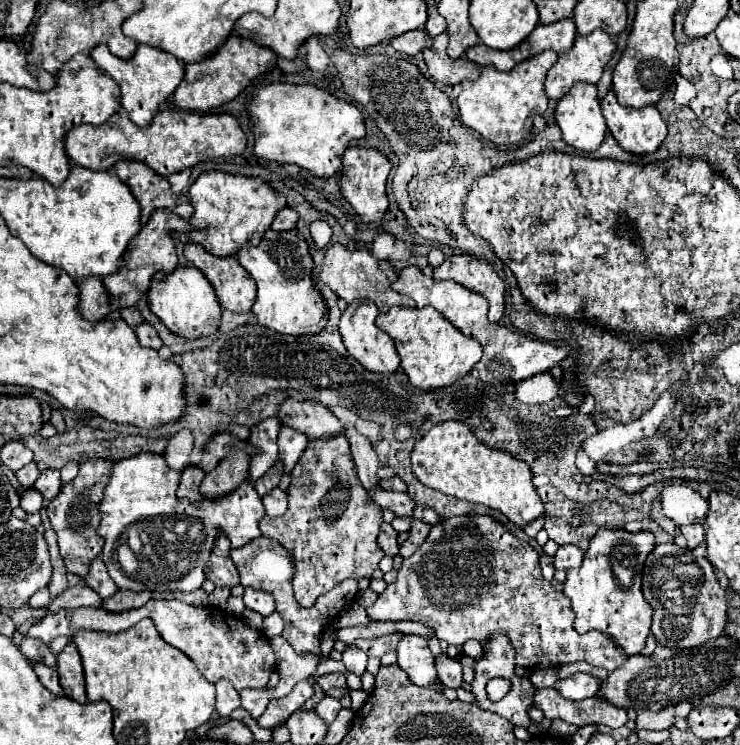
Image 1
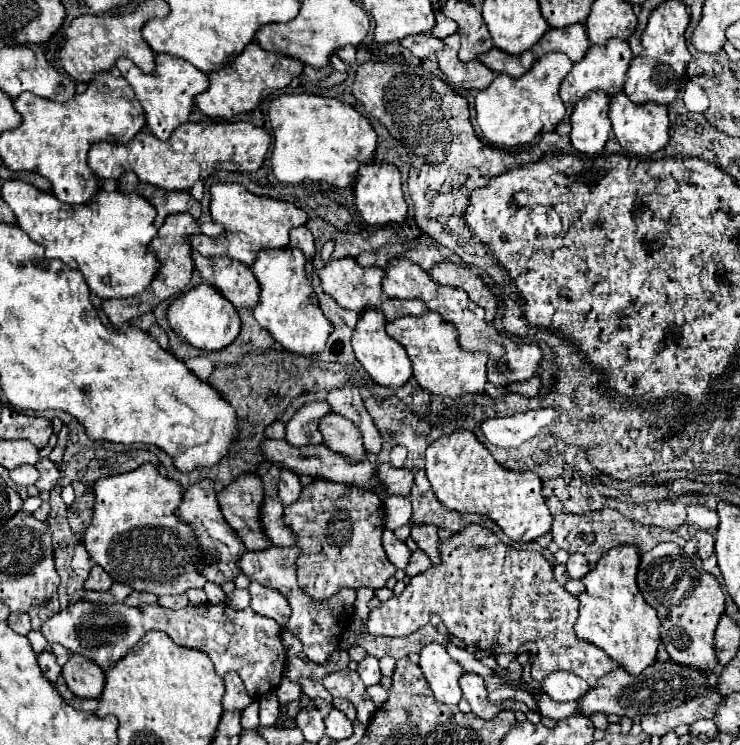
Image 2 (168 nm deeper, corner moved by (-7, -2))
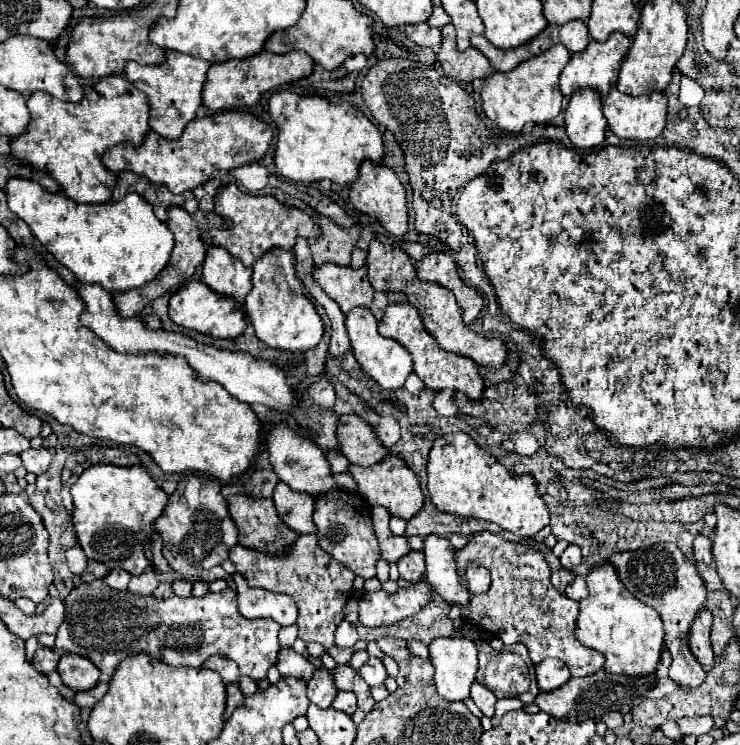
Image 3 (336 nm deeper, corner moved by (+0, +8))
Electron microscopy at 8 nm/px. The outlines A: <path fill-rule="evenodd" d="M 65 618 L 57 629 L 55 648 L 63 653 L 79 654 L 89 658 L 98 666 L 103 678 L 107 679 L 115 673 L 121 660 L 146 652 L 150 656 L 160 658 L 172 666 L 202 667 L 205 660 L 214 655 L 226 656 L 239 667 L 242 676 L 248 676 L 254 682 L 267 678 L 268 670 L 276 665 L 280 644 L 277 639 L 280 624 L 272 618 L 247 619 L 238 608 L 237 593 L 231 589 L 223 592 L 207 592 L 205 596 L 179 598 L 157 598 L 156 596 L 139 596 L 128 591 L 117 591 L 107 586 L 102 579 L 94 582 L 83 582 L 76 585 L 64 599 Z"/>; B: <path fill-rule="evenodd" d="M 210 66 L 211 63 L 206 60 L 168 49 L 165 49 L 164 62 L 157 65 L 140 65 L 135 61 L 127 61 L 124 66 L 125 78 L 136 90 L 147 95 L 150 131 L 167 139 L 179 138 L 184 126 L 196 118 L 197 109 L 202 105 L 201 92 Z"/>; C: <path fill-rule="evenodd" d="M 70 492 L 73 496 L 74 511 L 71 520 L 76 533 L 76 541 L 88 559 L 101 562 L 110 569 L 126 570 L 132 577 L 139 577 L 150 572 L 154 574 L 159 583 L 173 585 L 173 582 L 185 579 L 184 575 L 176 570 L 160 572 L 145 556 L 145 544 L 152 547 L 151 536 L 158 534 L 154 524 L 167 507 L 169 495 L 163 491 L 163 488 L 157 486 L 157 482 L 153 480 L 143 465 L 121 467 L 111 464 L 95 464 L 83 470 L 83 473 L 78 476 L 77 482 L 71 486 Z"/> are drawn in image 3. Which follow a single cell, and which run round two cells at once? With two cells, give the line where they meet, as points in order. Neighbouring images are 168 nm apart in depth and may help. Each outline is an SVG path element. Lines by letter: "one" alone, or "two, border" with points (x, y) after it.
A: one
B: one
C: one

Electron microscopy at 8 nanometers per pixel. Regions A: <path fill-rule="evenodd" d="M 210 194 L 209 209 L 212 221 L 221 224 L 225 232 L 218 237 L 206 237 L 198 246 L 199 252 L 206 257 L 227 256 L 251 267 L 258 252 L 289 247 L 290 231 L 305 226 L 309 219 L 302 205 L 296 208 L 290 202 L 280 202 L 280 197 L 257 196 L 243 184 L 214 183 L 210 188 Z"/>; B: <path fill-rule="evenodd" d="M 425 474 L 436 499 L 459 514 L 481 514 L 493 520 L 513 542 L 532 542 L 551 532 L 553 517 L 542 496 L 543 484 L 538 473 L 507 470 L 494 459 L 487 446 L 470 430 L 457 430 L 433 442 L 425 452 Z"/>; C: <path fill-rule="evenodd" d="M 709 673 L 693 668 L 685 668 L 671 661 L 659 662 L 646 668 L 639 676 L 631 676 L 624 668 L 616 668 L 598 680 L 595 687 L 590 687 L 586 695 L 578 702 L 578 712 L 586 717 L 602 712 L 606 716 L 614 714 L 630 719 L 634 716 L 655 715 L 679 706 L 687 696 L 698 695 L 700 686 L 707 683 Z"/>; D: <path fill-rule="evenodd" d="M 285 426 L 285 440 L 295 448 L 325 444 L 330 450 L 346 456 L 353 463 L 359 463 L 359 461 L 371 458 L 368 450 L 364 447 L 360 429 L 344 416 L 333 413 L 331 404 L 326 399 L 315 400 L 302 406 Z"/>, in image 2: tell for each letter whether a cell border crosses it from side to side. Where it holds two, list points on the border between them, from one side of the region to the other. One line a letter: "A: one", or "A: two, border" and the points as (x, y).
A: one
B: one
C: one
D: two, border (332, 413), (326, 415), (318, 423), (323, 443)

